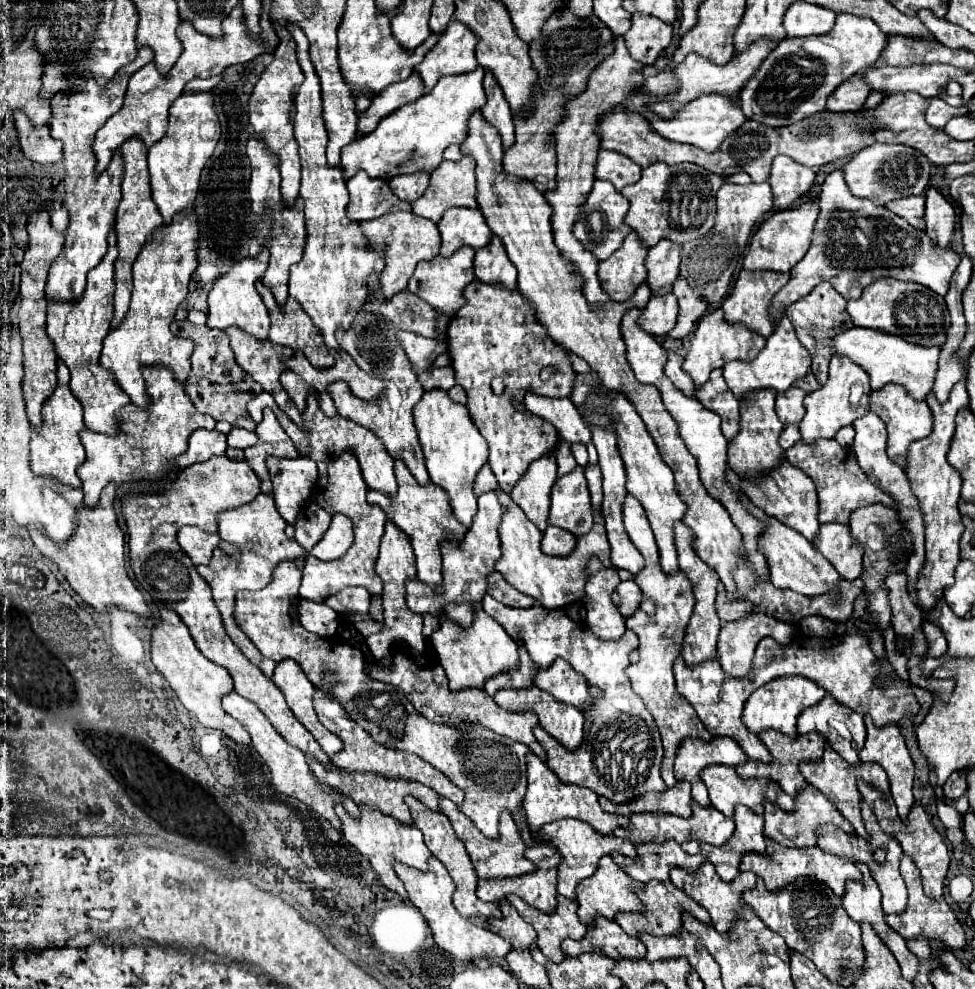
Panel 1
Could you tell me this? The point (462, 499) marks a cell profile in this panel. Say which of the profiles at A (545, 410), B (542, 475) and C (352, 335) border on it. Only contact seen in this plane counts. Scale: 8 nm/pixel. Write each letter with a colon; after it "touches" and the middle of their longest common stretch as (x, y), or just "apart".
A: apart
B: apart
C: touches (418, 437)

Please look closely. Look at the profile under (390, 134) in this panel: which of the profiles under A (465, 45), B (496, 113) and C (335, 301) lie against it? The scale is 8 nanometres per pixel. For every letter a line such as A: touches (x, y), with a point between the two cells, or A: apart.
A: touches (450, 74)
B: touches (484, 90)
C: touches (342, 174)

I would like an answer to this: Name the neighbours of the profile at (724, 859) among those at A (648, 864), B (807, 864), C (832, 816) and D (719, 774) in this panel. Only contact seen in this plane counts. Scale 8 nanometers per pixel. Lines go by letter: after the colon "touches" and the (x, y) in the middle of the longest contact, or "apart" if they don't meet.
A: touches (693, 853)
B: touches (755, 853)
C: touches (763, 827)
D: touches (748, 808)

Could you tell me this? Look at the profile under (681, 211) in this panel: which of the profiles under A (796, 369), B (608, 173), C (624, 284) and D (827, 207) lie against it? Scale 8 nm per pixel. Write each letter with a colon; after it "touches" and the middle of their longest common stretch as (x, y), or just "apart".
A: apart
B: touches (633, 182)
C: touches (640, 238)
D: apart

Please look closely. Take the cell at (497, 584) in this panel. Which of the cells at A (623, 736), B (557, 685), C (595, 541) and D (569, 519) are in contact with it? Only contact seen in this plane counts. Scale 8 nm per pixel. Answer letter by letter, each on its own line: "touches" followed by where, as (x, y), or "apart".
A: touches (507, 604)
B: apart
C: touches (513, 586)
D: apart

